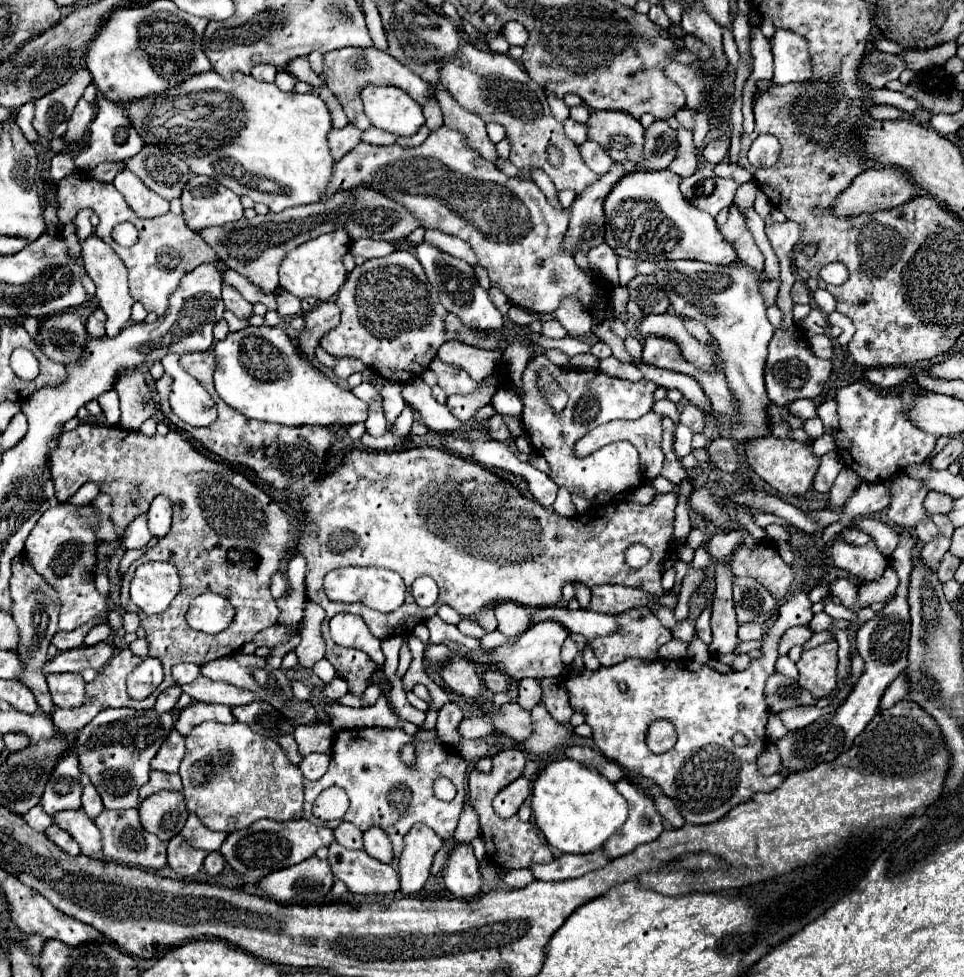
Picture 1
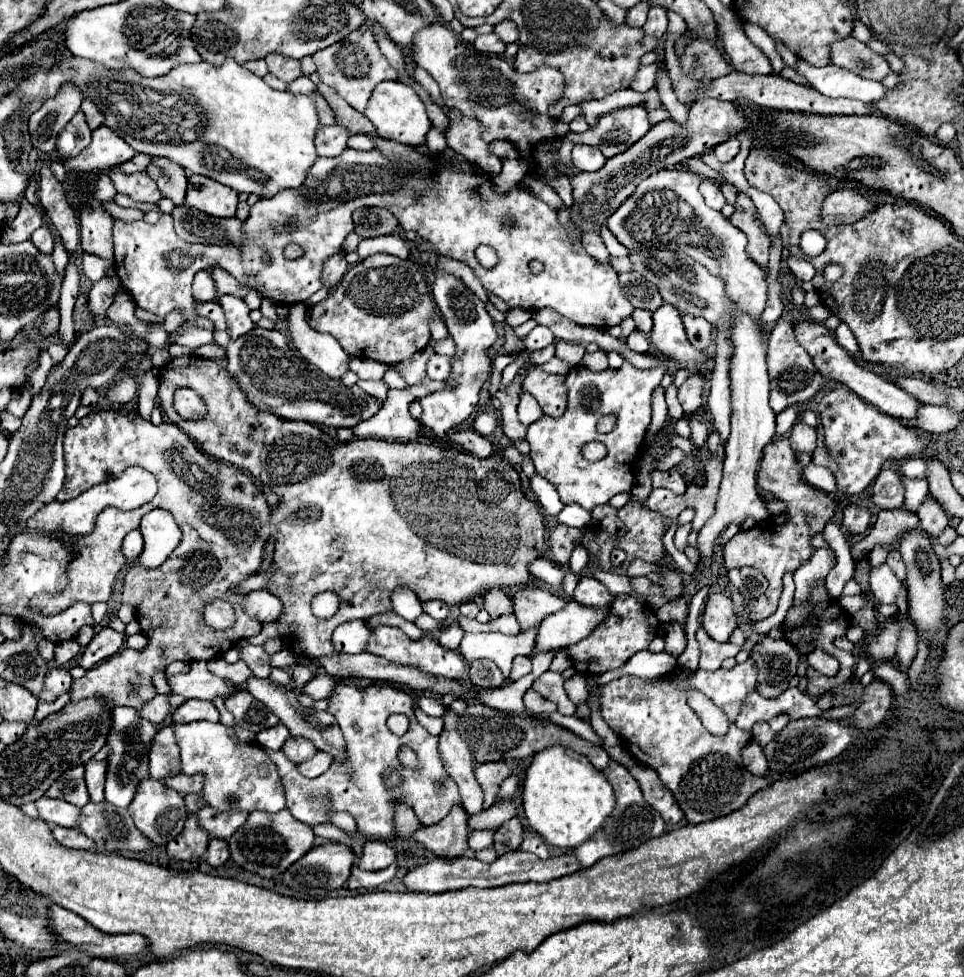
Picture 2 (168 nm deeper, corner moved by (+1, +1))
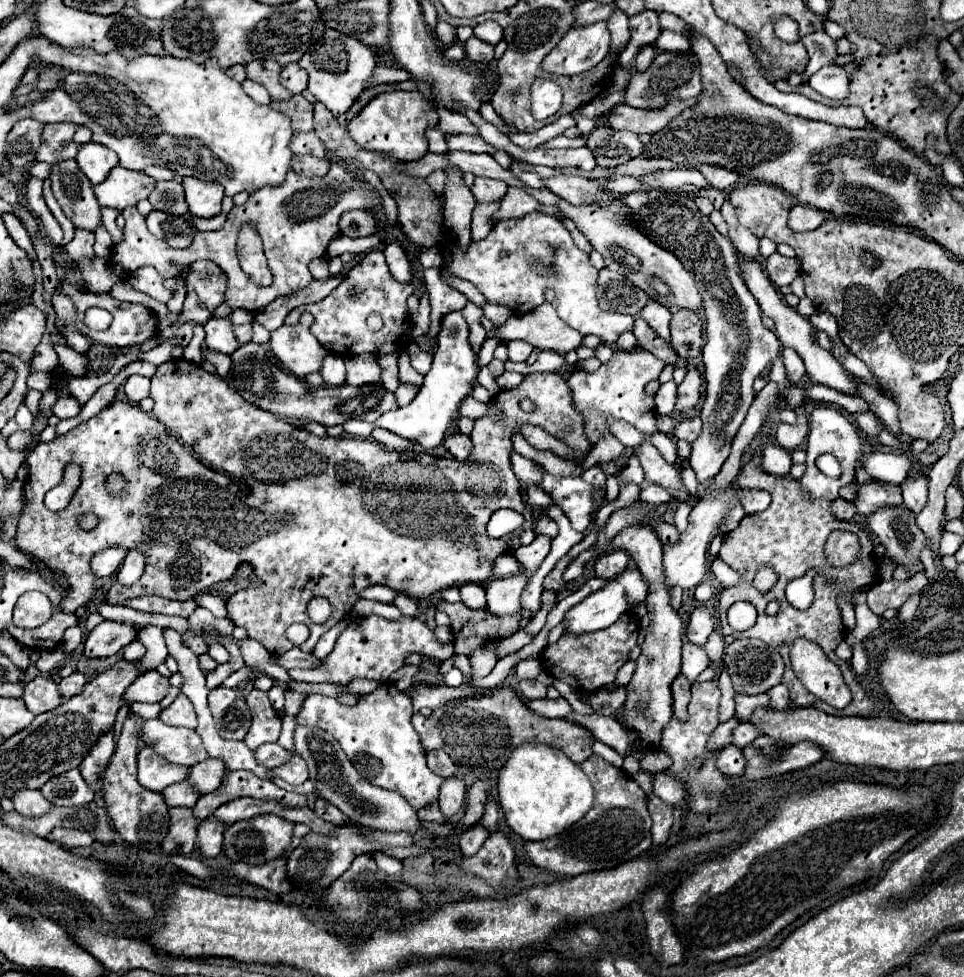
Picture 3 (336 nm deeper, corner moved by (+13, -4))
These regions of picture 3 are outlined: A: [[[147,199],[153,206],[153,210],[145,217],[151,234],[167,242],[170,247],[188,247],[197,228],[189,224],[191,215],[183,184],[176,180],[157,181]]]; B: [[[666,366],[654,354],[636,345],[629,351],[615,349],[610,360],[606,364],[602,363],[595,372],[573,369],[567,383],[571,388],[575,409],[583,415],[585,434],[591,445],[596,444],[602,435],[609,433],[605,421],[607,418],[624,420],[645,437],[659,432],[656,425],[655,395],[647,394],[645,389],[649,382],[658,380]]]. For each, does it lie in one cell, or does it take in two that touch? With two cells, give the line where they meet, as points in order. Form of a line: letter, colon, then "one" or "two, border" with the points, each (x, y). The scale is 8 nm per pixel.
A: two, border (153, 209), (159, 209), (174, 215), (188, 213)
B: one

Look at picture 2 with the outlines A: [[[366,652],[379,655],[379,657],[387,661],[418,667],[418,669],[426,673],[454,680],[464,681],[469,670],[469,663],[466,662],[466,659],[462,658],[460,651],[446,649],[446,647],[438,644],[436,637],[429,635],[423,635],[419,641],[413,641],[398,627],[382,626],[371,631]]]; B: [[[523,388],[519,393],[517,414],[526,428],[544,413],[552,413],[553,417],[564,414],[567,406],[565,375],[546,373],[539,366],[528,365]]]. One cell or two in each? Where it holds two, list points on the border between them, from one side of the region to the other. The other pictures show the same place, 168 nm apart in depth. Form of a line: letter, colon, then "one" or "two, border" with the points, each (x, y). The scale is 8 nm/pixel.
A: one
B: two, border (524, 388), (538, 400), (538, 404), (544, 412)

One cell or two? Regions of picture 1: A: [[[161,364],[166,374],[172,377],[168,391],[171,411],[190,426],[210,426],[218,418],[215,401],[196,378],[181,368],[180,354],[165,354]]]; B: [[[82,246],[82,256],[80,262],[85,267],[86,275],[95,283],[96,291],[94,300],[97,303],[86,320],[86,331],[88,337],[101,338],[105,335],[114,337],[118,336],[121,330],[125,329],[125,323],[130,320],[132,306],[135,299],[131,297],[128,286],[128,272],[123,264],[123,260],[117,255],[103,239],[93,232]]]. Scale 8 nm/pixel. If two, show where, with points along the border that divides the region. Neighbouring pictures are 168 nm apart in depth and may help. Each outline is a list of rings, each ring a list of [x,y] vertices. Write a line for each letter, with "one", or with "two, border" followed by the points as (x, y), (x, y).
A: one
B: two, border (98, 307), (106, 316), (106, 334)

